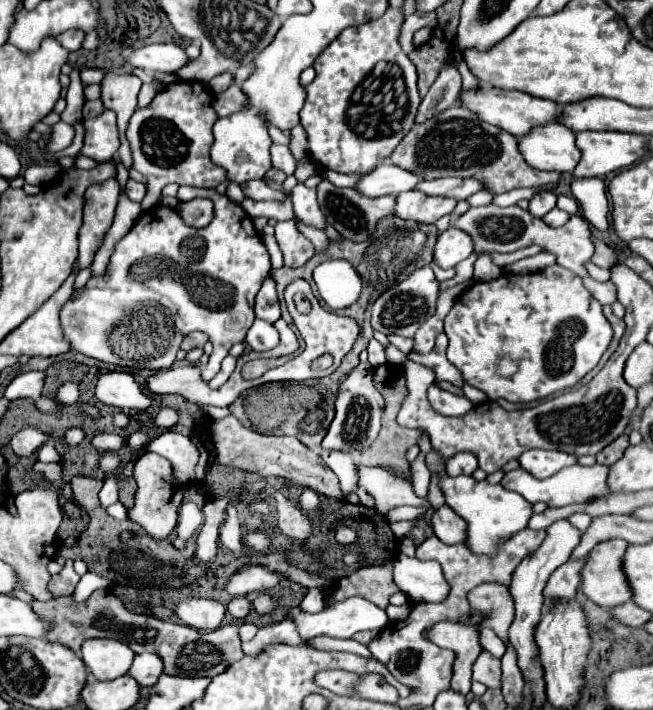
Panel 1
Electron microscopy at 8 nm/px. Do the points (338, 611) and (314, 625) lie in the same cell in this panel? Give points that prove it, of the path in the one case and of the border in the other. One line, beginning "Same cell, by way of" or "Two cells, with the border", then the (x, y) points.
Same cell, by way of (326, 617)

